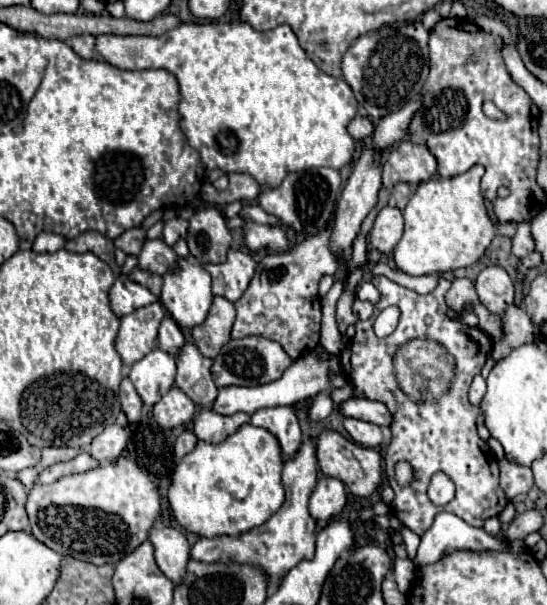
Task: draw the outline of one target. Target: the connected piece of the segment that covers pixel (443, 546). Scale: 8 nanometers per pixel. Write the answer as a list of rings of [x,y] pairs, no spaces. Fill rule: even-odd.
[[[439,512],[435,516],[433,526],[421,536],[421,546],[419,546],[413,562],[415,562],[415,566],[433,564],[455,548],[521,552],[525,548],[525,542],[515,540],[515,542],[503,544],[497,538],[489,536],[483,528],[473,528],[451,512]]]

